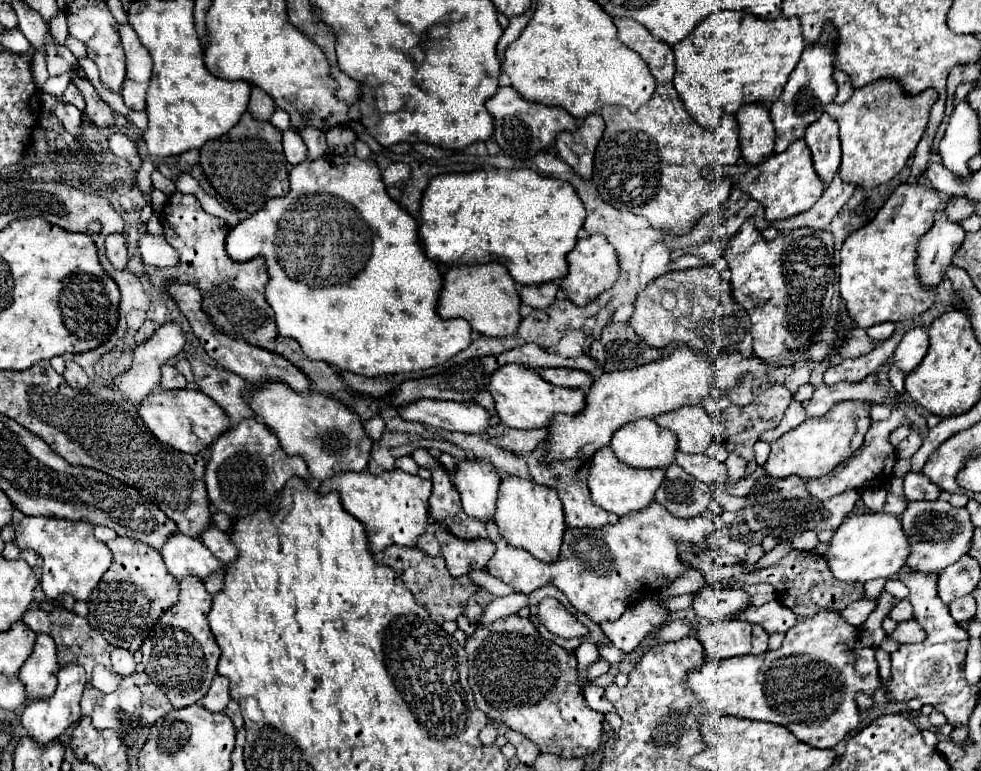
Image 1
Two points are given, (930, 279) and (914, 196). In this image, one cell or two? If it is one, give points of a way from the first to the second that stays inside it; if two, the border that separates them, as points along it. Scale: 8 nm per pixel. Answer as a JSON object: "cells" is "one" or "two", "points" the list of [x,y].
{"cells":"two","points":[[934,290],[925,289],[920,282],[916,264],[917,247],[922,236],[925,236],[934,225],[935,213],[940,207],[943,197]]}

